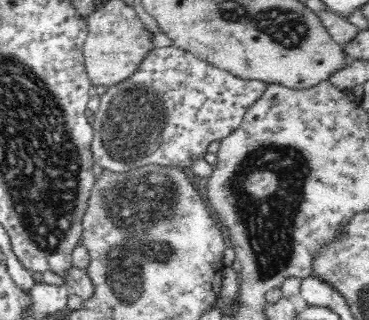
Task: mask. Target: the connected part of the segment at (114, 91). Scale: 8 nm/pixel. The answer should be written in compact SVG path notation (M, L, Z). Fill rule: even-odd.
M174 45L146 50L128 78L107 87L105 95L100 96L99 109L94 117L89 117L93 128L93 165L100 166L104 173L114 174L154 165L183 174L184 170L194 170L204 160L210 143L227 138L239 126L246 108L262 96L268 85L262 79L238 78Z

